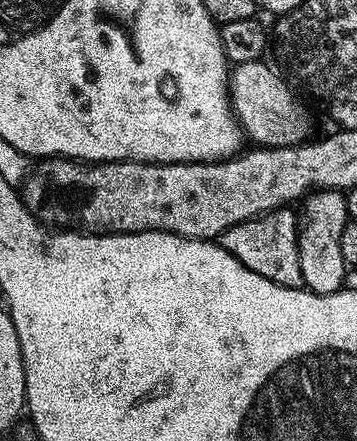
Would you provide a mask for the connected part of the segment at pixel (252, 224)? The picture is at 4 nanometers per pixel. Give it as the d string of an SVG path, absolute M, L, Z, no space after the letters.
M292 209L266 210L264 214L235 224L221 233L219 245L239 264L251 268L251 272L259 272L267 280L271 280L280 286L287 288L304 287L303 268L299 268L299 244L297 243L297 231L299 218Z

